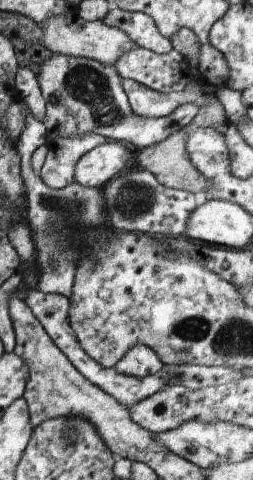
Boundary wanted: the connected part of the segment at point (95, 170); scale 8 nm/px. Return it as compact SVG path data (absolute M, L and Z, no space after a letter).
M107 140L78 160L75 181L86 187L102 188L127 168L130 155L124 145L116 140Z

